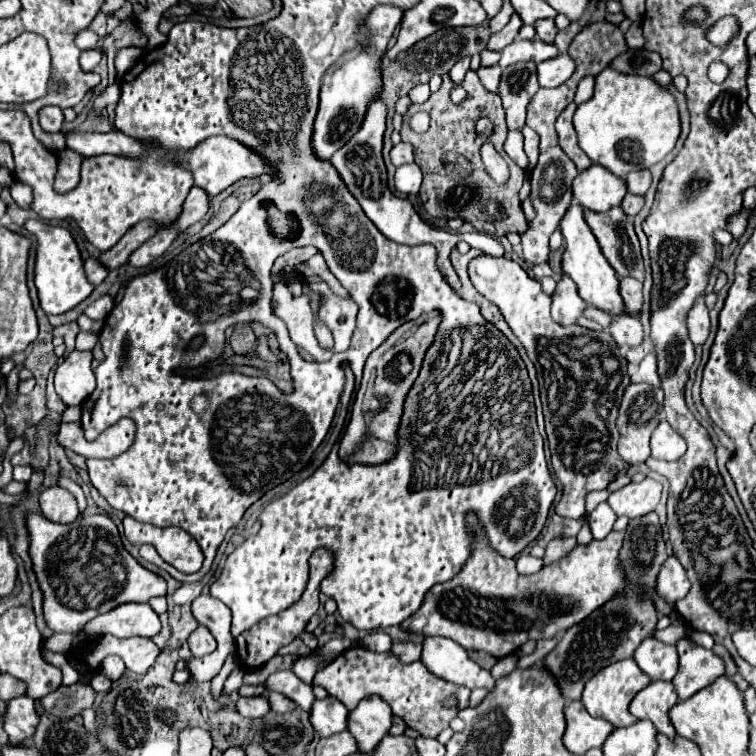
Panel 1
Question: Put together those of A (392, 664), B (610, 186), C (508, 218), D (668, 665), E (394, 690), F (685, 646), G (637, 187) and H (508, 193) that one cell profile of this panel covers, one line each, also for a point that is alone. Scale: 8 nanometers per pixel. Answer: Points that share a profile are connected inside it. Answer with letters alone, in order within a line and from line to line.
A E
B
C H
D
F
G

